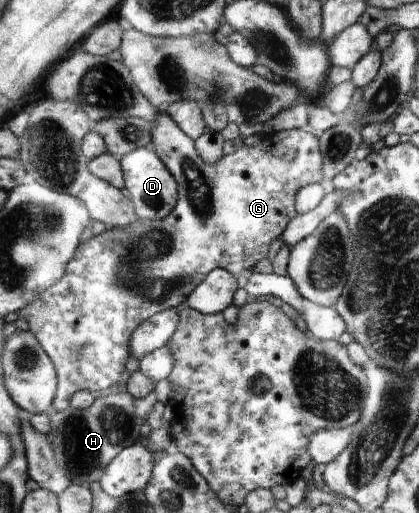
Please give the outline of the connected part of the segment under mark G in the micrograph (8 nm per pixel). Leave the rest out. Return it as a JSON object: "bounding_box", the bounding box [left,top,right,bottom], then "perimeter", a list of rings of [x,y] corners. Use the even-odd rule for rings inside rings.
{"bounding_box":[20,114,324,410],"perimeter":[[[158,114],[156,116],[156,130],[152,130],[152,138],[156,138],[154,142],[154,148],[156,148],[156,154],[160,154],[160,158],[164,158],[164,164],[167,169],[174,175],[176,182],[180,182],[178,190],[180,190],[180,198],[178,198],[178,204],[175,209],[172,210],[166,218],[160,220],[160,222],[148,222],[148,220],[136,220],[132,222],[132,226],[126,226],[126,228],[120,228],[120,230],[106,230],[102,232],[100,236],[94,236],[86,242],[82,242],[68,266],[68,274],[66,278],[52,286],[50,290],[46,292],[40,292],[38,300],[32,302],[32,306],[24,308],[20,312],[20,316],[24,320],[28,320],[30,324],[30,330],[40,338],[40,342],[44,342],[44,350],[48,350],[48,354],[52,356],[56,366],[60,368],[60,394],[56,398],[54,408],[58,410],[68,410],[71,407],[72,394],[79,392],[80,390],[90,390],[90,392],[98,392],[98,390],[106,390],[110,388],[114,382],[118,383],[122,372],[124,372],[124,364],[130,356],[130,336],[134,336],[134,332],[147,321],[148,318],[154,317],[159,312],[164,310],[172,310],[172,308],[178,309],[180,306],[185,306],[190,293],[212,270],[223,268],[224,270],[231,271],[232,274],[236,274],[236,278],[240,276],[238,272],[240,270],[252,270],[252,266],[266,258],[268,254],[268,246],[274,238],[278,238],[282,232],[286,232],[284,228],[290,224],[295,218],[297,212],[295,210],[295,197],[300,189],[304,186],[308,186],[311,183],[323,184],[324,174],[322,174],[322,166],[324,166],[324,160],[322,160],[322,152],[318,150],[318,136],[312,136],[312,131],[305,131],[304,129],[289,129],[285,131],[275,131],[273,135],[262,135],[261,142],[258,142],[255,146],[242,145],[236,152],[232,154],[222,155],[222,158],[216,162],[216,164],[204,162],[195,150],[195,141],[187,134],[184,134],[182,128],[178,128],[168,114]]]}

